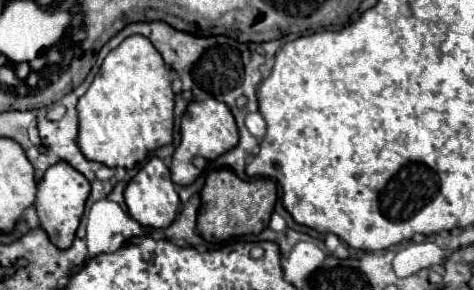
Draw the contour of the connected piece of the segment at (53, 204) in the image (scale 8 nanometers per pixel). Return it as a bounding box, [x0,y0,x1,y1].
[35,162,91,250]

